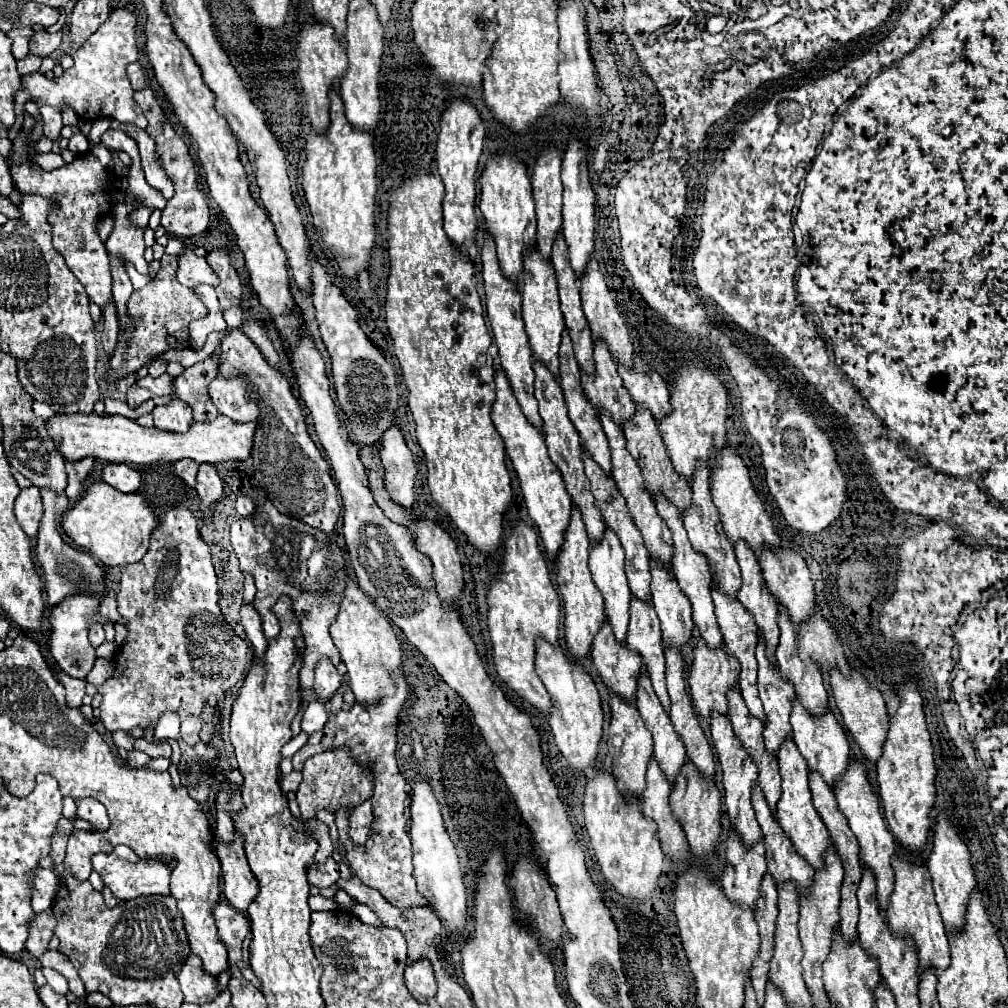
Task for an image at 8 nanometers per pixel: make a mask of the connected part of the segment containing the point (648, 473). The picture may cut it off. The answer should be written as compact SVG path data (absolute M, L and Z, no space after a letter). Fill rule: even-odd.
M636 404L636 410L632 414L632 418L628 422L624 422L624 434L626 434L626 440L628 440L628 450L630 454L636 458L638 466L642 466L642 474L644 474L644 480L646 480L646 488L652 496L656 494L664 494L668 496L668 500L672 504L676 504L680 510L688 508L690 506L690 500L692 500L692 490L690 490L690 482L684 480L684 476L680 476L672 462L670 462L670 456L666 452L666 444L658 432L658 426L654 422L654 416L648 414L650 410L646 406L640 406Z

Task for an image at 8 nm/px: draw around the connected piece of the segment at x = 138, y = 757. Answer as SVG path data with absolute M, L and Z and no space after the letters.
M132 750L132 752L128 752L128 758L126 760L128 760L128 766L132 766L132 768L144 768L146 762L150 760L150 756L144 754L144 752Z

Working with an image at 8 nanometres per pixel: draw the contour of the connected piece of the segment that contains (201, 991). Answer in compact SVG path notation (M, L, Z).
M190 954L186 962L182 964L182 970L178 972L178 982L184 992L184 1002L192 1004L206 1004L212 1002L216 992L216 980L208 978L200 966L200 958L196 954Z

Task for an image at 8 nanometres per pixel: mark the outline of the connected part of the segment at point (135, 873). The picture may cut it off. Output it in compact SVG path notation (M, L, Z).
M116 846L108 854L92 856L92 866L102 876L104 884L112 890L112 894L120 900L132 900L132 898L138 898L138 896L152 896L152 894L170 896L172 868L158 858L150 858L146 862L146 860L138 858L128 846Z

